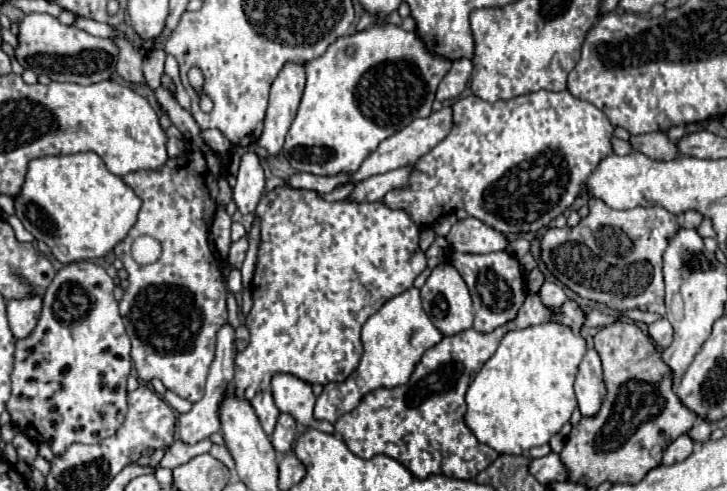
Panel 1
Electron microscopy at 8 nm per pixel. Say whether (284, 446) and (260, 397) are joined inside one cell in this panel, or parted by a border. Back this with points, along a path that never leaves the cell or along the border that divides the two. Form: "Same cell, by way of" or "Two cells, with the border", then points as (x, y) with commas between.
Two cells, with the border (270, 437), (273, 435), (280, 413)

